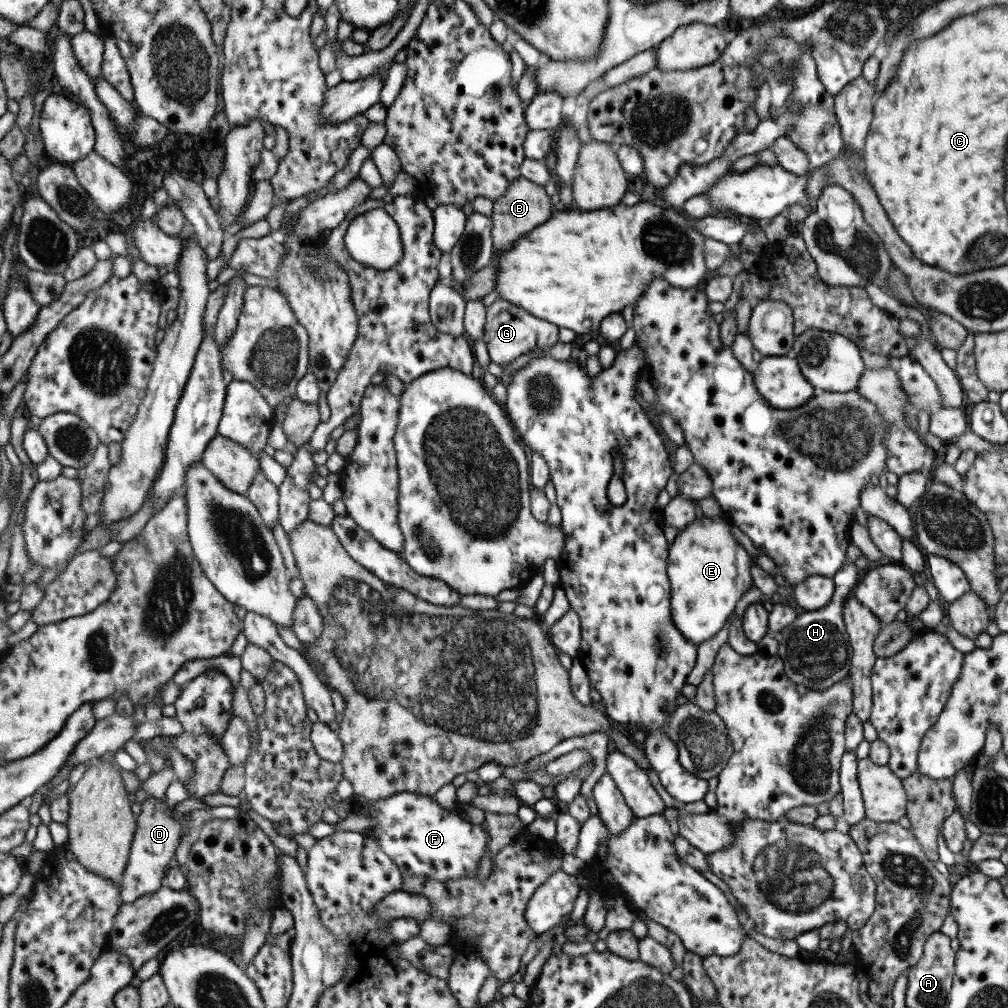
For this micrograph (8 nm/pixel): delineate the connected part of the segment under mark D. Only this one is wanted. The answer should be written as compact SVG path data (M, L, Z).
M150 796L141 804L141 810L128 869L124 873L121 883L121 898L125 903L139 901L142 897L155 894L157 890L164 887L171 860L173 860L177 848L181 846L181 838L183 838L183 834L189 834L189 830L191 830L191 826L189 826L190 812L178 816L173 813L173 807L169 807L165 799Z

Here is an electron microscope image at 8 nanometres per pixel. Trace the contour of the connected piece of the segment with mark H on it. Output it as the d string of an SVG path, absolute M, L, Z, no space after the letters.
M851 563L843 565L831 578L834 589L829 602L817 610L804 611L777 632L779 646L776 656L782 660L783 672L791 682L809 690L825 690L848 676L852 649L842 619L842 606L847 592L851 592L862 572Z

